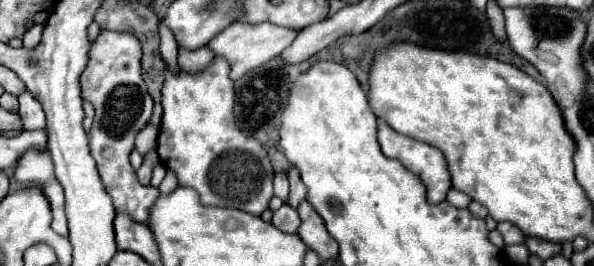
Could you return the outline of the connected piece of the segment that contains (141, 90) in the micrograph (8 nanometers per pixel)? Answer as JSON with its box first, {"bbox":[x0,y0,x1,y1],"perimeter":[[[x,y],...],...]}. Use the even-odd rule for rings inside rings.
{"bbox":[81,31,159,223],"perimeter":[[[101,31],[89,51],[89,63],[81,75],[83,99],[95,107],[95,119],[91,125],[91,155],[97,161],[97,171],[105,183],[107,193],[113,199],[117,211],[129,213],[139,223],[147,223],[149,209],[155,203],[159,191],[145,187],[137,181],[135,169],[129,163],[129,153],[135,147],[135,135],[149,121],[153,111],[153,99],[147,93],[147,85],[141,77],[141,43],[131,33]]]}

